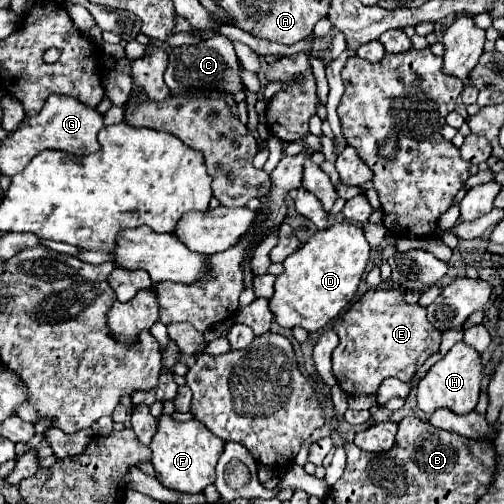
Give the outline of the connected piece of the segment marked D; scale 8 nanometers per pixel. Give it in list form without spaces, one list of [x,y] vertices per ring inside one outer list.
[[[337,222],[315,232],[297,252],[285,258],[285,272],[275,280],[275,294],[269,300],[269,308],[279,326],[301,326],[307,332],[317,332],[329,320],[337,318],[355,296],[369,256],[371,248],[363,236],[363,230],[351,222]]]

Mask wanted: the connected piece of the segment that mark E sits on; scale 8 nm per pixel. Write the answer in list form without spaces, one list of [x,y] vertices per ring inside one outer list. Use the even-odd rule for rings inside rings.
[[[369,290],[335,322],[339,346],[333,350],[333,374],[349,396],[375,394],[381,380],[395,376],[409,382],[423,362],[439,350],[441,332],[427,320],[427,310],[405,304],[399,290]]]

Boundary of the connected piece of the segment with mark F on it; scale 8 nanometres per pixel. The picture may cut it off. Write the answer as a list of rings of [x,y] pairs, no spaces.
[[[163,416],[159,420],[157,434],[149,444],[149,448],[153,450],[151,464],[155,466],[157,480],[171,490],[191,492],[191,494],[203,492],[209,484],[215,482],[215,464],[219,460],[223,446],[225,442],[217,438],[211,430],[205,430],[205,424],[197,422],[197,418],[187,422],[177,422],[171,416]]]

